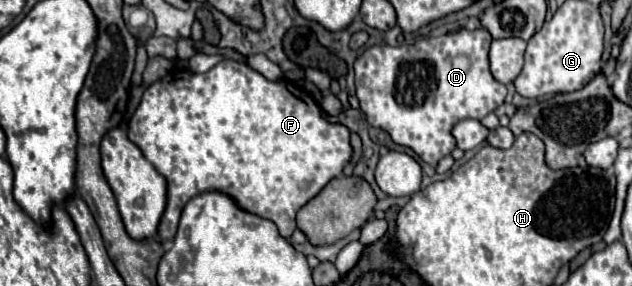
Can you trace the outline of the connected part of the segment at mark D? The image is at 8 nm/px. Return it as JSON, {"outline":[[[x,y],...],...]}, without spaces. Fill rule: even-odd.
{"outline":[[[460,29],[456,33],[448,33],[442,37],[420,39],[412,45],[368,47],[354,61],[356,97],[360,101],[360,109],[366,117],[366,121],[372,127],[386,131],[394,143],[410,147],[422,161],[436,167],[442,157],[450,155],[456,149],[456,139],[452,135],[452,127],[458,121],[482,119],[504,103],[506,87],[492,77],[490,65],[488,65],[490,41],[492,39],[486,39],[484,29],[476,29],[476,31]]]}

